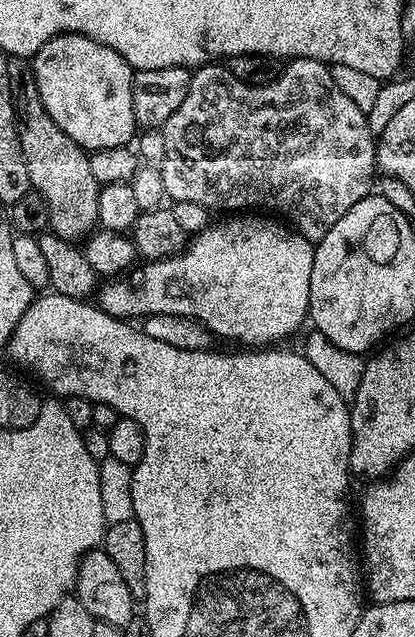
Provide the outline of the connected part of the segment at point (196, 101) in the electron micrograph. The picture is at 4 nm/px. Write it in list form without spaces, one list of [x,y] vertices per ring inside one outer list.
[[[309,58],[291,59],[285,65],[283,72],[273,82],[265,86],[247,86],[242,84],[242,80],[234,80],[234,76],[230,76],[228,69],[220,64],[205,64],[193,69],[192,79],[189,80],[186,88],[186,100],[182,100],[182,104],[178,104],[174,116],[170,116],[170,120],[166,120],[166,124],[162,129],[166,140],[166,152],[164,153],[164,159],[158,164],[158,169],[162,176],[165,195],[173,203],[202,204],[207,206],[209,211],[212,212],[216,212],[216,210],[244,212],[249,208],[273,206],[277,210],[275,213],[281,219],[291,223],[303,238],[307,238],[313,244],[320,242],[322,236],[326,236],[326,232],[330,232],[330,228],[334,228],[334,224],[338,224],[338,220],[342,220],[342,216],[346,216],[346,212],[350,212],[350,208],[354,208],[354,204],[358,204],[358,200],[362,200],[373,193],[374,179],[378,174],[376,138],[368,127],[367,113],[360,111],[357,104],[354,104],[353,100],[350,100],[342,92],[342,89],[338,88],[337,84],[334,84],[329,67],[325,63],[318,60],[310,60]]]

